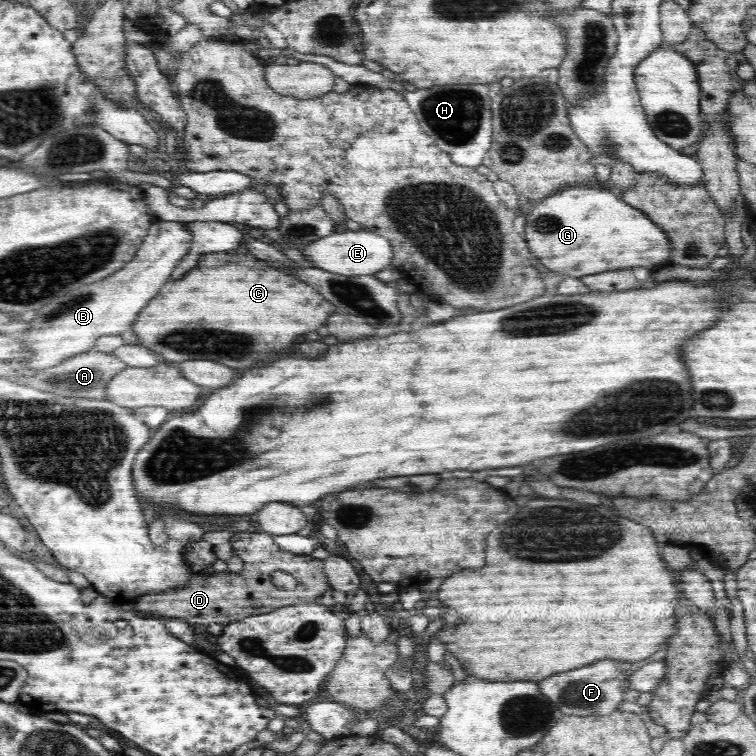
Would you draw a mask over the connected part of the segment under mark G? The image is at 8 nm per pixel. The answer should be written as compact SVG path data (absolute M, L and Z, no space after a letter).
M574 186L553 193L550 197L538 201L526 208L525 241L530 253L551 271L561 276L581 278L589 274L598 274L602 270L618 270L644 266L662 267L670 263L672 245L664 230L654 225L644 213L630 208L618 196L614 196L604 186Z

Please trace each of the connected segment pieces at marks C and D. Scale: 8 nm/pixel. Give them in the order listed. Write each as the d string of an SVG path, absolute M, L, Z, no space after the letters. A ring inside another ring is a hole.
M241 245L226 252L204 254L199 257L196 268L184 278L168 280L162 290L146 304L142 314L138 314L132 330L138 336L138 344L166 358L168 363L210 358L234 370L246 370L272 362L298 336L306 334L308 330L318 330L326 318L334 314L334 308L316 289L310 288L294 275L272 267L269 262L260 260Z
M236 532L232 534L232 544L238 558L242 559L243 569L234 574L230 571L217 572L213 575L200 575L195 572L183 586L160 594L149 594L138 597L134 611L155 614L158 617L178 618L190 625L230 624L255 614L266 614L282 606L294 606L298 602L320 601L331 584L324 570L323 560L314 559L308 554L294 554L284 551L274 543L268 533ZM282 570L292 574L297 580L294 591L276 587L270 580L270 574Z

